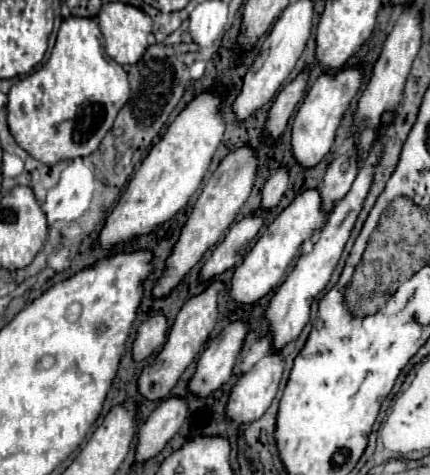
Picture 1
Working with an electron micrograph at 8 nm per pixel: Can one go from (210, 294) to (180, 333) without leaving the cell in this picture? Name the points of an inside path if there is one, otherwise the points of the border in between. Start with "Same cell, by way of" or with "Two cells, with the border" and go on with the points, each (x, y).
Same cell, by way of (180, 321)

